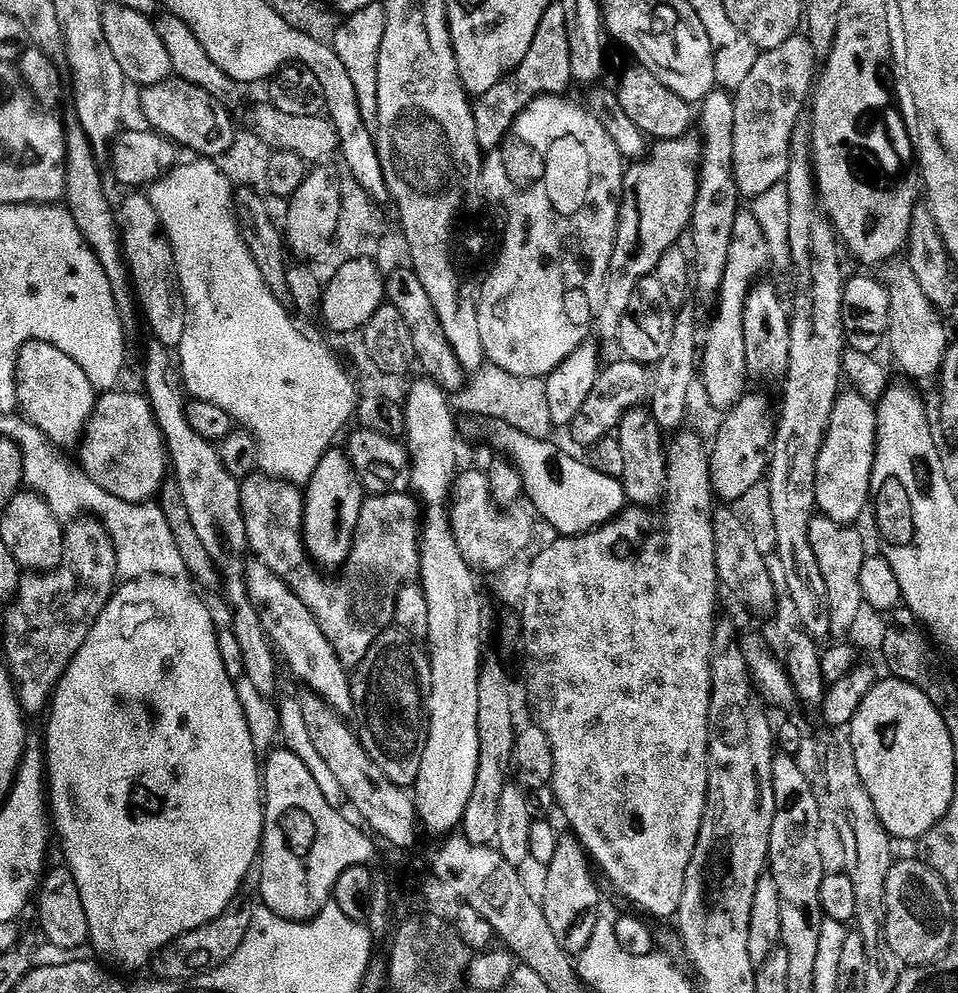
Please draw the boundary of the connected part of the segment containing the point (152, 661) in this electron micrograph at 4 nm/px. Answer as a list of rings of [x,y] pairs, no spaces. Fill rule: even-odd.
[[[162,576],[151,577],[147,581],[148,589],[144,592],[144,601],[141,602],[136,597],[137,585],[132,582],[125,583],[123,586],[117,587],[112,593],[111,600],[96,617],[96,623],[89,630],[89,636],[85,640],[85,644],[78,650],[72,663],[65,670],[58,684],[55,686],[54,695],[50,700],[50,711],[48,716],[48,736],[43,737],[46,749],[46,792],[50,797],[50,816],[54,821],[54,832],[60,835],[60,848],[64,851],[63,863],[67,869],[72,872],[72,878],[76,883],[78,894],[81,896],[81,906],[85,908],[86,922],[88,923],[88,935],[90,944],[98,944],[106,956],[115,957],[116,960],[123,961],[125,964],[137,965],[144,961],[148,953],[158,950],[170,942],[174,942],[182,934],[193,932],[195,928],[201,928],[204,924],[208,924],[212,920],[216,920],[219,916],[224,915],[233,907],[232,899],[236,896],[236,891],[244,884],[244,879],[248,876],[248,871],[253,871],[254,865],[257,863],[260,854],[260,841],[264,838],[264,805],[262,803],[262,764],[258,759],[254,744],[251,742],[251,732],[248,729],[248,722],[244,717],[243,706],[240,704],[240,696],[234,694],[232,696],[232,684],[228,681],[228,672],[224,669],[224,660],[220,657],[220,646],[216,642],[216,624],[212,621],[212,616],[208,613],[208,608],[196,596],[191,596],[183,587],[183,583],[177,582],[171,578],[165,579]],[[124,772],[136,772],[136,776],[140,776],[140,788],[136,786],[134,790],[134,798],[132,796],[122,796],[120,790],[112,790],[110,784],[104,784],[106,776],[120,776]]]

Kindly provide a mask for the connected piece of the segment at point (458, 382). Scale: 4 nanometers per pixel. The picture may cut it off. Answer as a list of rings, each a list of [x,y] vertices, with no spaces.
[[[401,266],[397,270],[387,273],[386,276],[386,300],[398,310],[398,314],[404,319],[404,325],[408,327],[408,333],[412,335],[412,350],[415,363],[421,368],[423,375],[433,380],[445,393],[453,394],[465,384],[466,368],[464,370],[462,360],[457,356],[451,341],[439,322],[439,316],[431,306],[430,298],[426,290],[422,288],[415,272],[411,267]]]

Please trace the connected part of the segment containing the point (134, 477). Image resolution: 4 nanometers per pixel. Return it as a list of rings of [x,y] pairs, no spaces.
[[[112,390],[112,420],[87,421],[88,461],[83,462],[82,468],[107,493],[122,498],[123,502],[139,504],[151,501],[157,495],[166,479],[169,459],[163,434],[152,415],[152,406],[140,394],[128,400],[131,393]]]

